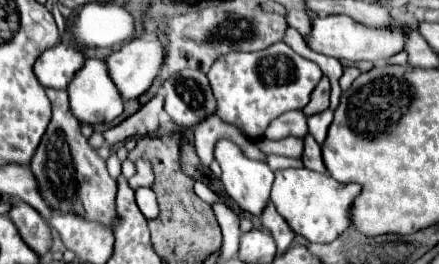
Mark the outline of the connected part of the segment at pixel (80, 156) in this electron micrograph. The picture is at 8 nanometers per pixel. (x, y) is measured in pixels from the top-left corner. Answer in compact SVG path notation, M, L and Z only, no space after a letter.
M47 88L45 92L53 104L53 118L31 160L31 172L39 182L41 196L51 208L59 208L61 212L75 212L87 220L97 220L111 228L115 220L117 184L109 176L105 160L81 134L81 122L69 108L67 90Z

